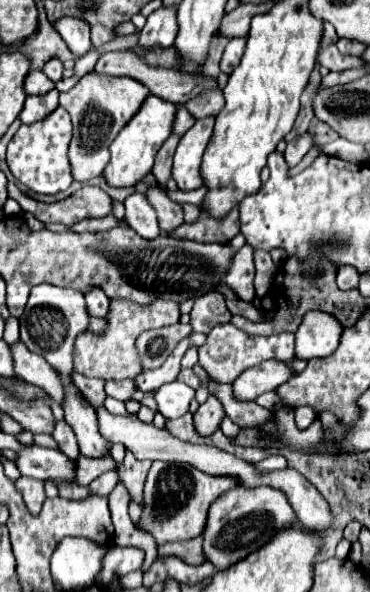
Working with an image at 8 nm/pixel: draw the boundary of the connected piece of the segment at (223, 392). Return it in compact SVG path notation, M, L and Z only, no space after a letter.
M210 382L210 394L216 394L226 410L226 416L236 422L240 428L250 428L250 426L264 426L274 418L274 410L258 406L254 400L238 400L232 392L232 384L214 384Z

